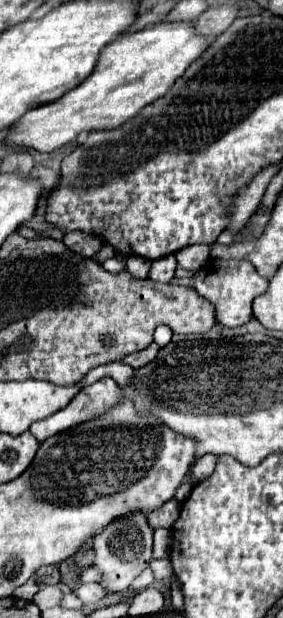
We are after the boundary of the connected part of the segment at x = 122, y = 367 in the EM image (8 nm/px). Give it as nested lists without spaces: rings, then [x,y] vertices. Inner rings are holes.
[[[109,362],[109,364],[101,364],[93,368],[91,372],[105,372],[105,376],[113,376],[117,384],[127,384],[127,378],[131,378],[133,368],[125,362]]]

